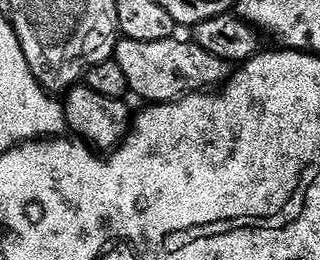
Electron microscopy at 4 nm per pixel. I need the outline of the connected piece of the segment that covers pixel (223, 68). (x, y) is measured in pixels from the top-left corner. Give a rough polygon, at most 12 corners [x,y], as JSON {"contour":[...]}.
{"contour":[[184,43],[113,51],[130,92],[170,103],[220,88],[230,64]]}

